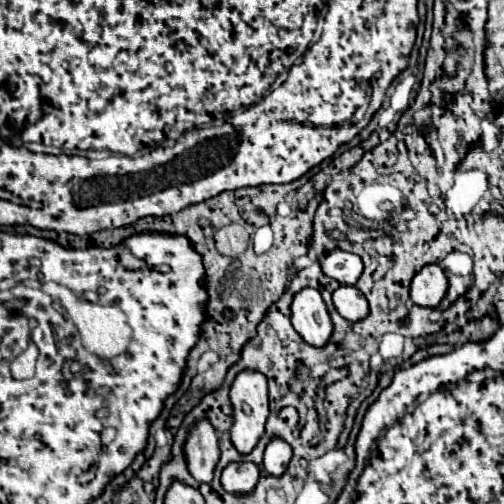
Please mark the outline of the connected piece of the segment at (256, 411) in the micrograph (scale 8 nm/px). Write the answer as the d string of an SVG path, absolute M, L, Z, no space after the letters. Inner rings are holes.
M256 371L238 373L230 389L230 399L234 405L234 425L230 429L230 437L238 453L248 455L258 445L270 415L266 377Z

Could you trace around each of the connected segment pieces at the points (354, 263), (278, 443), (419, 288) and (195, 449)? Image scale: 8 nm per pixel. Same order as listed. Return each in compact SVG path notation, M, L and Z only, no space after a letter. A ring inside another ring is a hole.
M340 249L328 253L322 261L322 271L328 277L332 277L344 285L354 285L360 279L362 269L364 269L364 265L362 265L362 259L358 255L346 253Z
M274 439L266 451L264 451L264 471L268 475L274 475L274 477L282 477L284 471L288 469L288 463L292 459L292 447L282 441L282 439Z
M426 265L410 285L410 299L420 307L438 307L448 291L448 279L440 265Z
M206 419L198 421L196 427L190 431L184 453L192 477L198 483L210 483L214 479L214 469L220 461L220 449L216 431Z

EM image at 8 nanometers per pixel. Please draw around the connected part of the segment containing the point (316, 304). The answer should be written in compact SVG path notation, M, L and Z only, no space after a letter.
M302 289L292 301L292 325L312 347L326 347L332 335L332 319L316 289Z

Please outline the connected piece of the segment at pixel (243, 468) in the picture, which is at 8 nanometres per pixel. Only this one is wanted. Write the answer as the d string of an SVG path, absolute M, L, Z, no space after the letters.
M230 463L222 473L222 487L234 495L248 495L254 491L260 477L260 469L250 463Z

